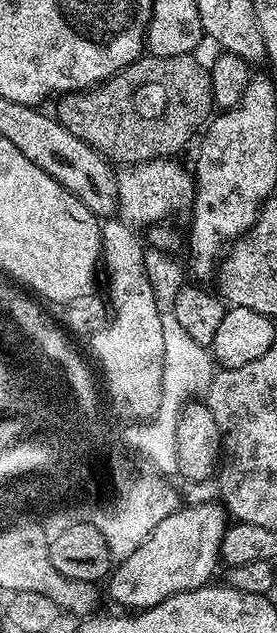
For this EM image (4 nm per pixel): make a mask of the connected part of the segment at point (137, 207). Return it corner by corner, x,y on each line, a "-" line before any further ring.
173,157
150,159
147,162
127,165
117,171
118,208
121,221
135,228
154,226
157,222
173,219
173,214
182,214
194,205
196,178

